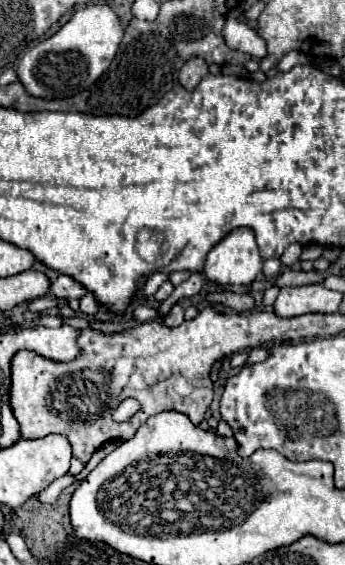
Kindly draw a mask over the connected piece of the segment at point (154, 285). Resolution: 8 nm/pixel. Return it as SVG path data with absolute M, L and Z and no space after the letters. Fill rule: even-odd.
M154 273L154 275L144 283L144 287L142 287L142 291L140 291L138 297L144 299L144 297L154 295L154 293L158 291L158 287L160 287L164 281L168 281L168 273Z

